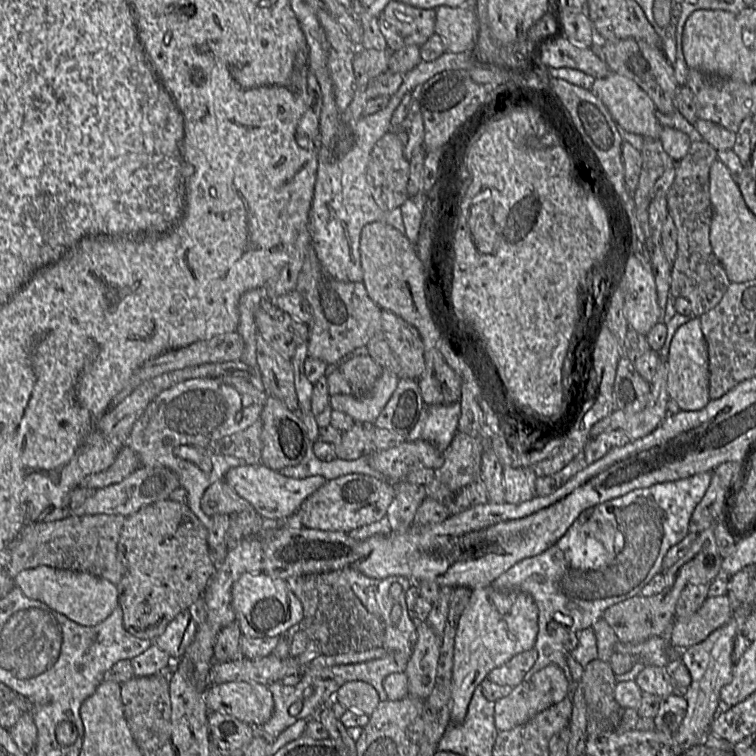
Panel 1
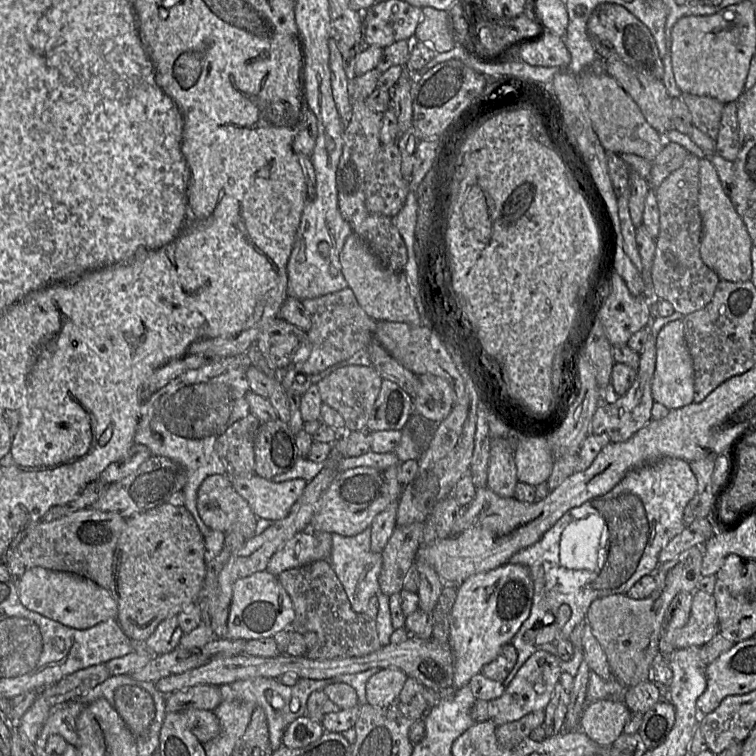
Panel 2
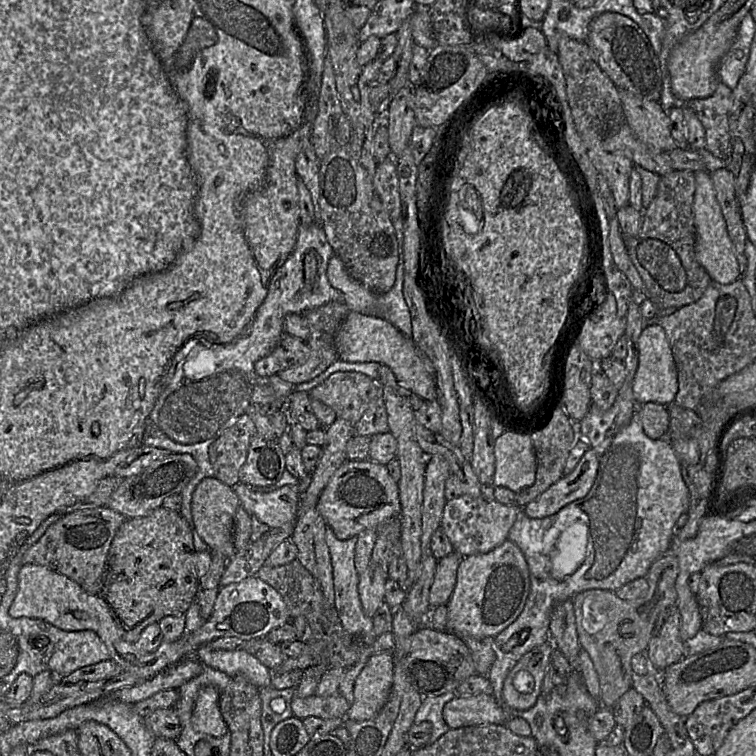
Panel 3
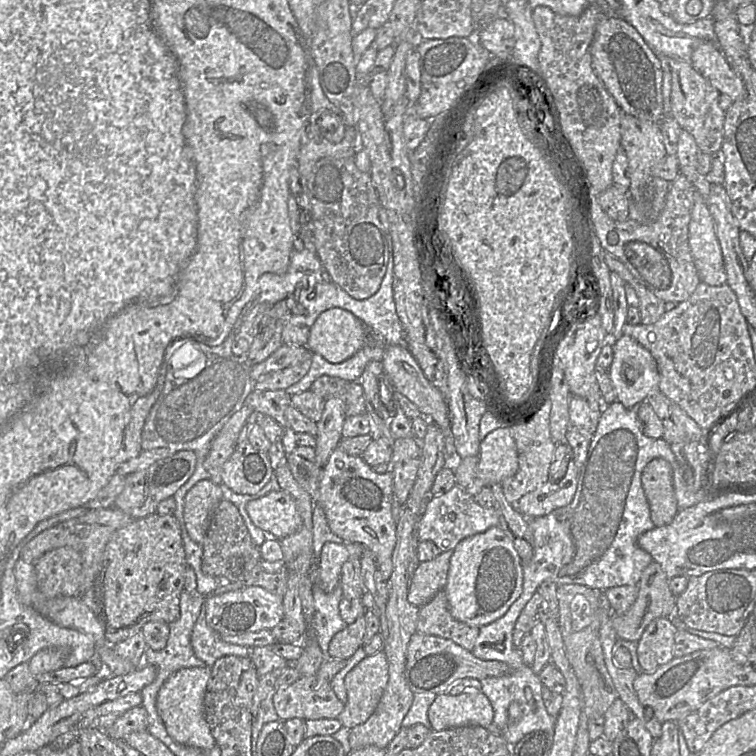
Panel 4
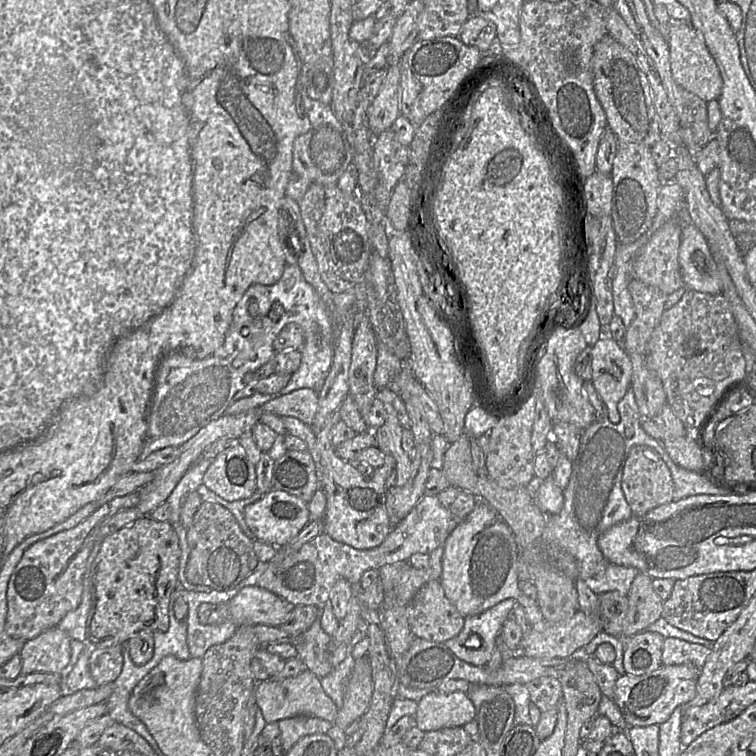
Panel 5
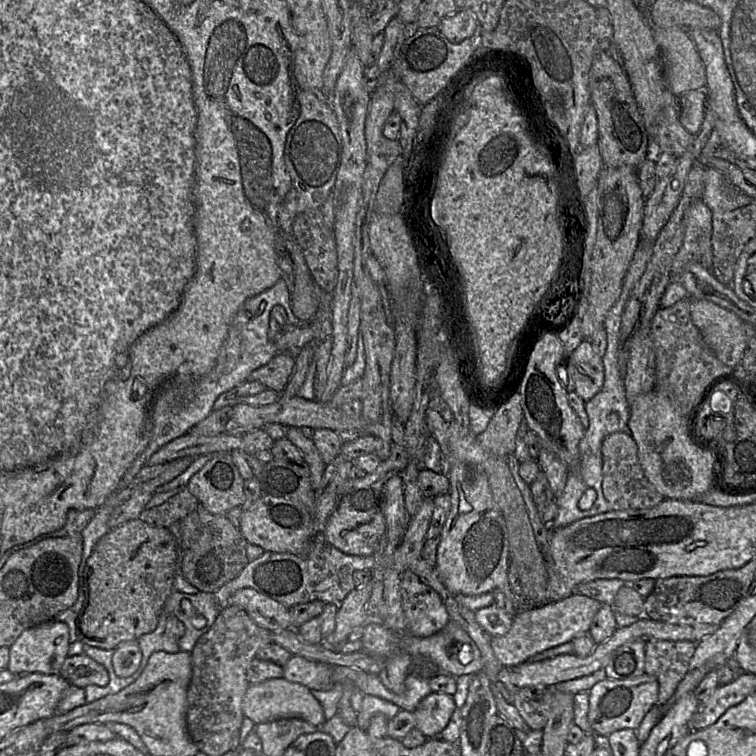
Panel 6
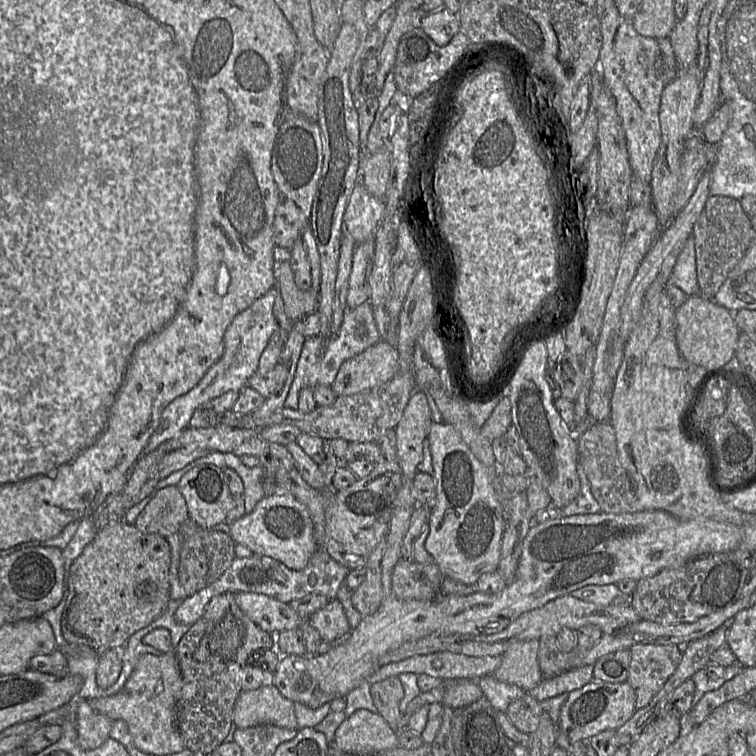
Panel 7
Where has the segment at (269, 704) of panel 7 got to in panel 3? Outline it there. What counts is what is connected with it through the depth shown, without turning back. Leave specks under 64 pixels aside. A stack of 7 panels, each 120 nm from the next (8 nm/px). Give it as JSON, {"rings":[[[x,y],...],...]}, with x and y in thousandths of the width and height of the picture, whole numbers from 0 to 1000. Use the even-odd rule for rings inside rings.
{"rings":[[[450,917],[434,922],[411,919],[405,923],[390,919],[382,933],[388,948],[396,951],[405,948],[456,950],[464,934]]]}

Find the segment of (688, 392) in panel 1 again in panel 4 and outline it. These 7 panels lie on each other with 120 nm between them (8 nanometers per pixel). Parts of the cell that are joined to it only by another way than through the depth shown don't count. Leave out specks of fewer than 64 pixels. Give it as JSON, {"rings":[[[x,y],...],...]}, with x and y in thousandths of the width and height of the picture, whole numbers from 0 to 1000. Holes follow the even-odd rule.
{"rings":[[[824,443],[811,456],[811,478],[804,493],[815,519],[816,530],[828,540],[853,532],[862,519],[872,516],[873,496],[861,467],[832,444]]]}

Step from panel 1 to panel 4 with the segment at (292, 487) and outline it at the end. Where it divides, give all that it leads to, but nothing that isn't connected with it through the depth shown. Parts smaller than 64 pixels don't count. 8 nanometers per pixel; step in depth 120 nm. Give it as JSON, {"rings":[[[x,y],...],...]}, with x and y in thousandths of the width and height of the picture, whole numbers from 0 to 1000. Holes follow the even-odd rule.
{"rings":[[[362,648],[325,667],[333,690],[357,712],[372,714],[399,694],[389,659],[377,648]]]}

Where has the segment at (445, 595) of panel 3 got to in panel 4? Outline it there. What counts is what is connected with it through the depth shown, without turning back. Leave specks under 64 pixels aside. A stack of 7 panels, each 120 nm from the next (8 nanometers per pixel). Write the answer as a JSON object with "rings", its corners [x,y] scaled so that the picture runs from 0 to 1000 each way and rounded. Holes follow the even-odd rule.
{"rings":[[[586,729],[575,738],[556,743],[540,775],[538,794],[553,803],[567,796],[590,775],[598,729]]]}

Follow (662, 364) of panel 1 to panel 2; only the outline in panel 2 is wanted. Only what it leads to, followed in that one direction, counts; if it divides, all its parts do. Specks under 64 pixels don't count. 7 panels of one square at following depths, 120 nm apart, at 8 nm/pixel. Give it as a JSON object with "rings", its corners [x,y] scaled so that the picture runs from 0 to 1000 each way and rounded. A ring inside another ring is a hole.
{"rings":[[[892,413],[889,417],[882,419],[865,419],[861,422],[861,426],[857,430],[860,434],[860,443],[849,464],[845,467],[845,483],[837,508],[831,517],[813,532],[798,533],[790,540],[782,557],[780,573],[800,573],[806,577],[808,586],[825,585],[862,554],[861,541],[866,530],[862,525],[861,511],[868,480],[868,447],[873,437],[880,430],[896,423],[903,423],[903,421],[903,415]]]}

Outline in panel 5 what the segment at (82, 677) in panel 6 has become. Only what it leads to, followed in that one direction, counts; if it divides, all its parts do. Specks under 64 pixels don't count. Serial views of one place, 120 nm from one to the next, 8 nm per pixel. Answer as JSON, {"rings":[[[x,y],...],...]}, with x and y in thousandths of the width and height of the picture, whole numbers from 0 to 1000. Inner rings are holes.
{"rings":[[[163,854],[126,857],[118,870],[118,886],[128,907],[147,903],[157,894],[163,882]]]}

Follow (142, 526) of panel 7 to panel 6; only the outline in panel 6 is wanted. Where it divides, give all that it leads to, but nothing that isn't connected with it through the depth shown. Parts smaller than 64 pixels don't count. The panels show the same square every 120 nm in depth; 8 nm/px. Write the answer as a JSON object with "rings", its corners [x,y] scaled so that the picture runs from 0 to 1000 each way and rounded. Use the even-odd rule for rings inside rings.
{"rings":[[[243,646],[213,668],[189,675],[184,687],[200,696],[222,698],[226,693],[238,690],[262,668],[261,659]]]}

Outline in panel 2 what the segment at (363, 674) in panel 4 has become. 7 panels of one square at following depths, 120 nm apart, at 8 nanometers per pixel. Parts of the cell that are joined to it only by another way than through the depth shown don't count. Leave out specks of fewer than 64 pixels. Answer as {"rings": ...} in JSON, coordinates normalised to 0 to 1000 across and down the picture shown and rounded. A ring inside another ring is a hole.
{"rings":[[[524,882],[504,884],[484,905],[484,930],[512,935],[529,918],[540,894]]]}

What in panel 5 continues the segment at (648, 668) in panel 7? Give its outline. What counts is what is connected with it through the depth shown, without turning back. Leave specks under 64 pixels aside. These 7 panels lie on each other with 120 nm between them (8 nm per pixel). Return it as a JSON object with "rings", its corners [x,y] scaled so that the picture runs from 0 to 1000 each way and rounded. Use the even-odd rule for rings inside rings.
{"rings":[[[882,843],[876,857],[876,880],[911,878],[927,884],[940,864],[940,858],[907,847]]]}

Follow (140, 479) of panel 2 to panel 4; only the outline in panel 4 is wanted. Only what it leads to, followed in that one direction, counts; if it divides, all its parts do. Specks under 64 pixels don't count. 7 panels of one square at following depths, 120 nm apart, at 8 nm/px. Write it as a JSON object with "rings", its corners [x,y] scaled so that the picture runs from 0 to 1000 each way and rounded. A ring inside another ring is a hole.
{"rings":[[[239,595],[213,607],[185,623],[167,630],[164,647],[155,656],[149,671],[161,675],[176,688],[206,679],[209,667],[231,651],[254,630],[259,619],[259,601],[253,595]]]}

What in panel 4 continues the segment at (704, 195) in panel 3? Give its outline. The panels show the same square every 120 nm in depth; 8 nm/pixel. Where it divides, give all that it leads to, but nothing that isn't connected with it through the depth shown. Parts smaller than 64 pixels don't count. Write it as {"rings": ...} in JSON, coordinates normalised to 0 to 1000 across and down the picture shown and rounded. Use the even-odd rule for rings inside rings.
{"rings":[[[921,253],[910,304],[911,327],[927,373],[939,378],[960,376],[962,364],[943,288],[934,263]]]}

